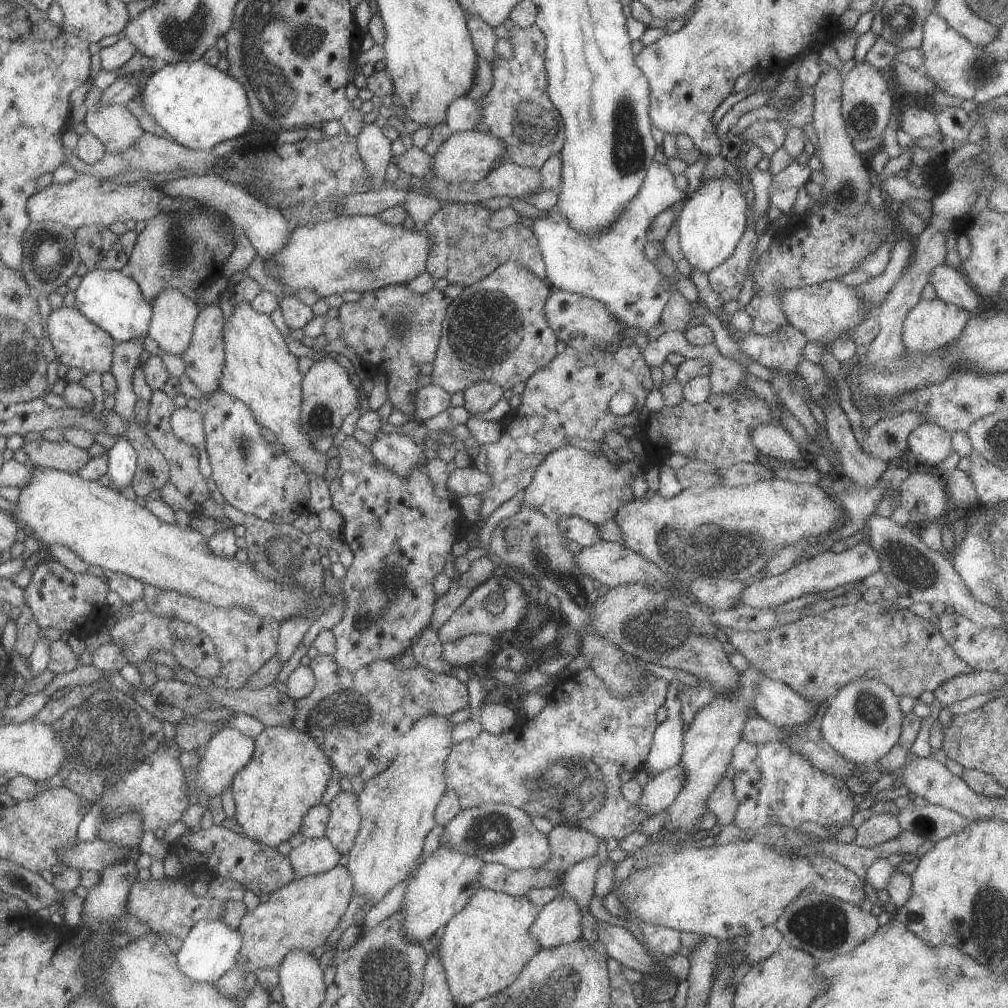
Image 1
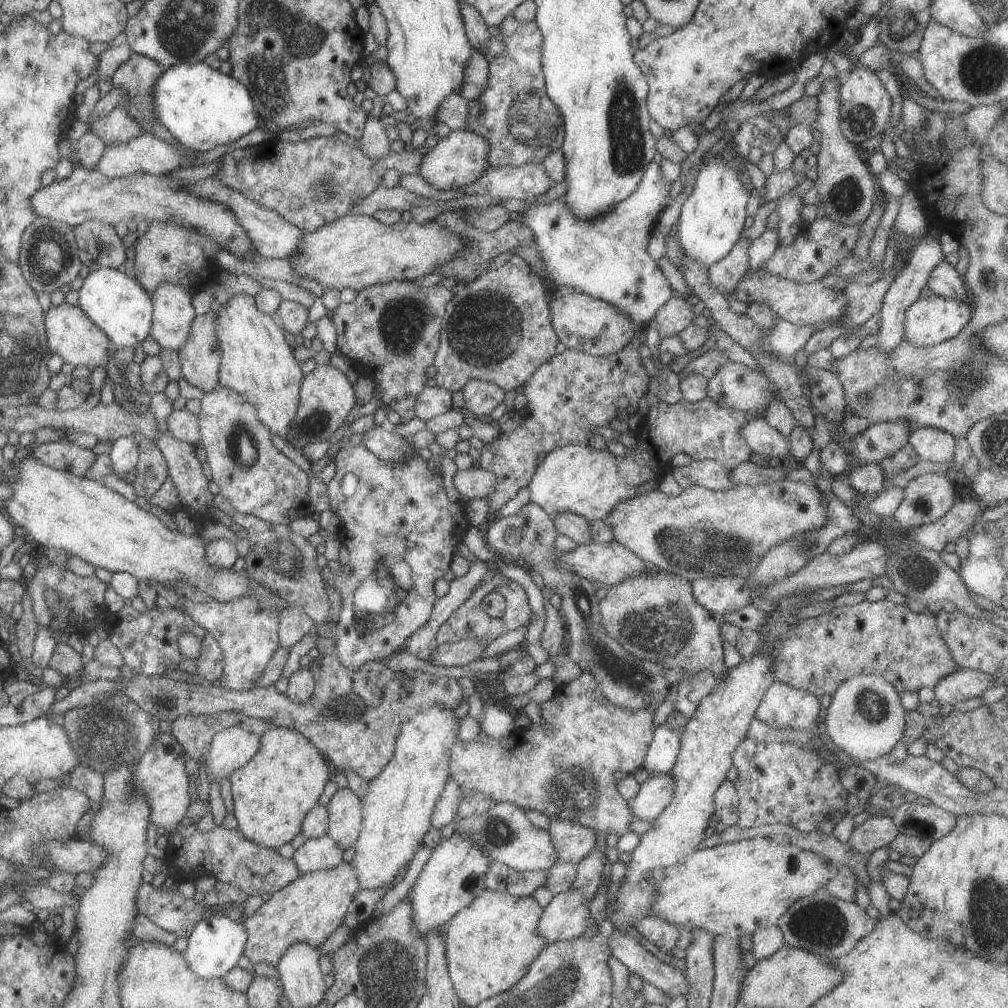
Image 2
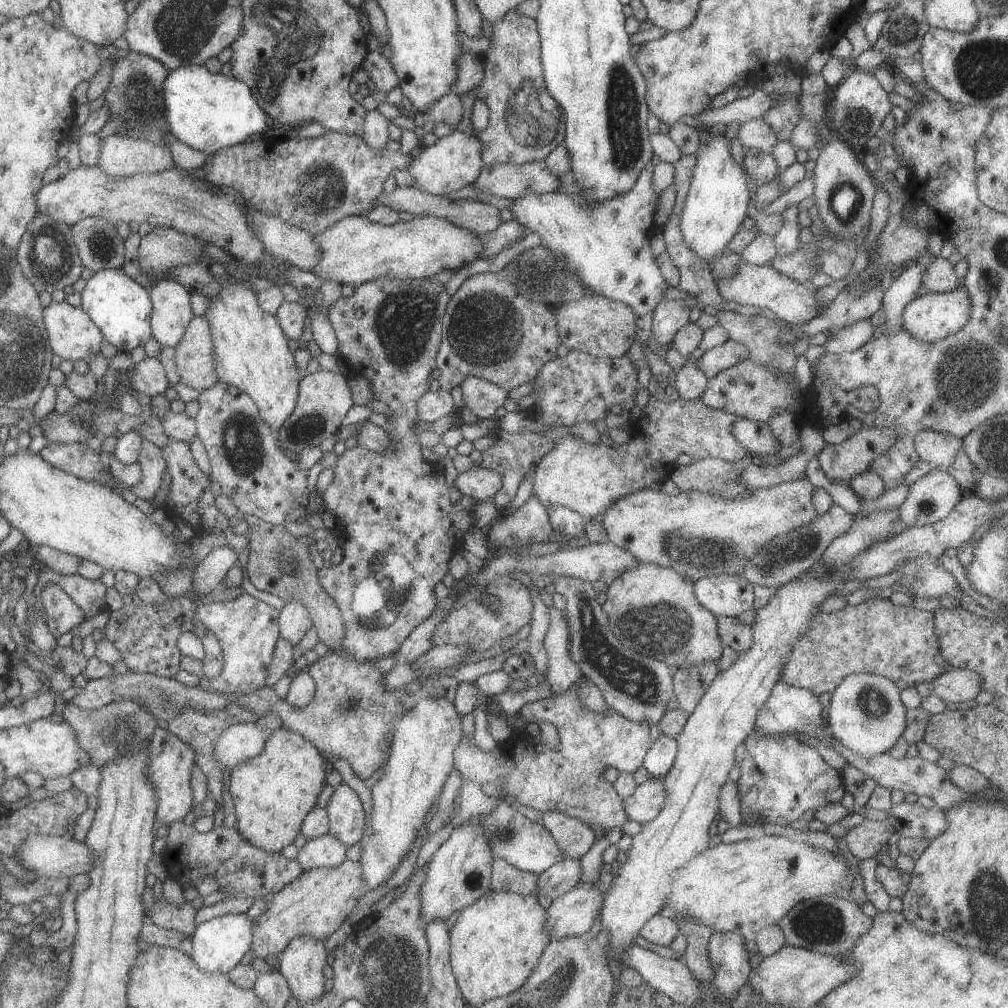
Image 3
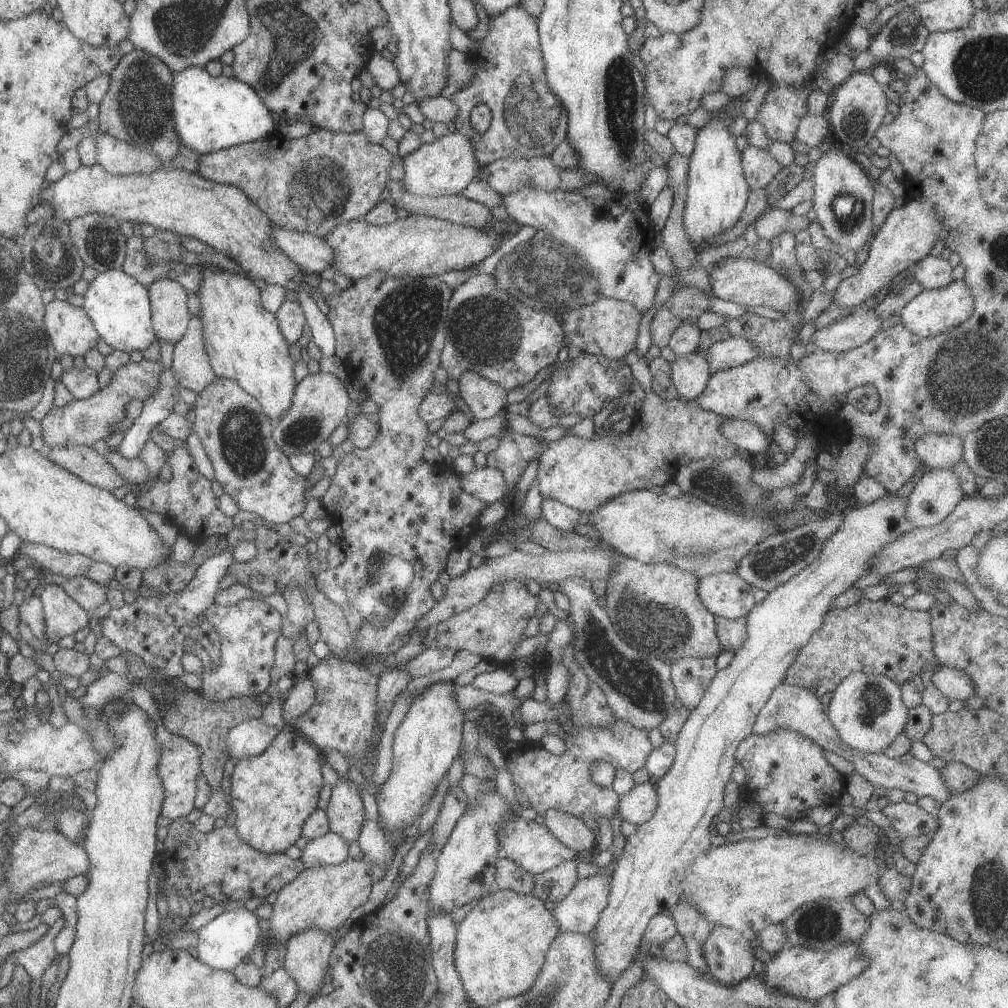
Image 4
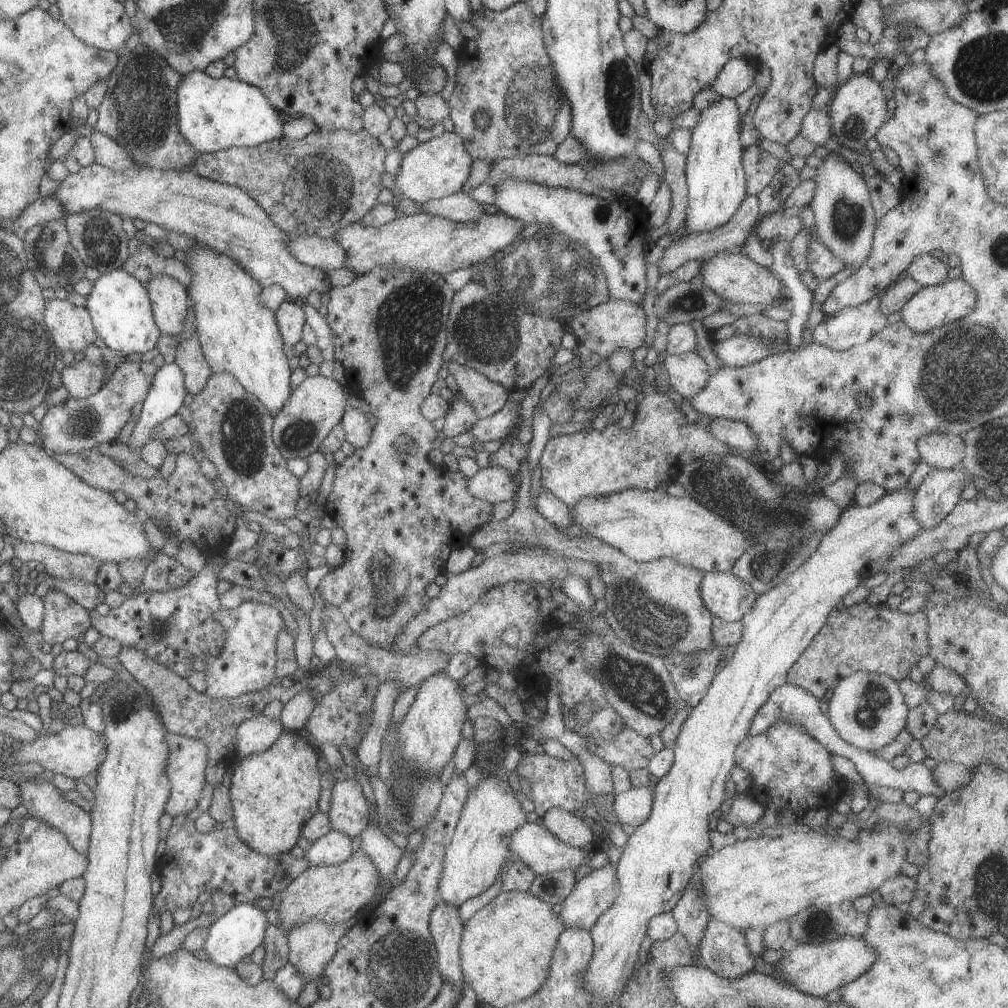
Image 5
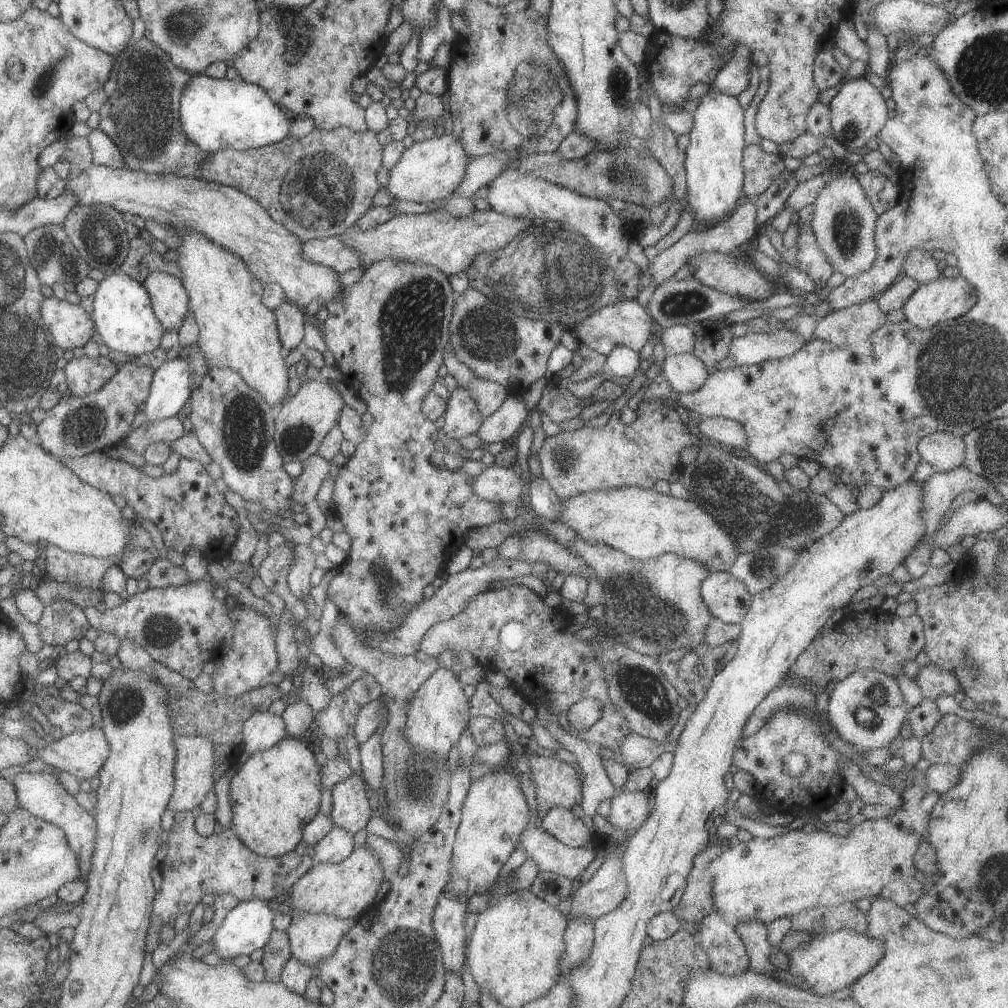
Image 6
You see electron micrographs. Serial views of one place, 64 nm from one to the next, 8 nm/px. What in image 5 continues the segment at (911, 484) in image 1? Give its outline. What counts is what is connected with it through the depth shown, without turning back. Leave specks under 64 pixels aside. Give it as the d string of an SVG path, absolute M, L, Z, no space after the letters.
M961 467L954 469L932 469L924 478L914 494L914 518L926 530L934 530L954 510L960 500L962 490L970 483L974 484L974 476Z

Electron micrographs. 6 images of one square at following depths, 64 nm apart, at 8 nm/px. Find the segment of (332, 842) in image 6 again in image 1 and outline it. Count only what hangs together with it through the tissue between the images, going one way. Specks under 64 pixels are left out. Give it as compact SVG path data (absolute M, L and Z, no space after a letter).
M328 837L306 839L300 846L292 848L289 859L297 878L304 878L312 874L322 874L332 870L338 862L340 862L340 852L336 850L336 846L330 842Z

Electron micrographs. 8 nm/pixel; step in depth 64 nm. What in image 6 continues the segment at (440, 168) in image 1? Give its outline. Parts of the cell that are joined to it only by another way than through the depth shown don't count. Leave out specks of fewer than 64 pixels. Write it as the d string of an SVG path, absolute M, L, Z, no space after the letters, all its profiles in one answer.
M454 133L441 137L414 142L404 150L401 159L391 168L384 189L393 200L412 202L433 202L452 194L454 188L462 182L470 158Z

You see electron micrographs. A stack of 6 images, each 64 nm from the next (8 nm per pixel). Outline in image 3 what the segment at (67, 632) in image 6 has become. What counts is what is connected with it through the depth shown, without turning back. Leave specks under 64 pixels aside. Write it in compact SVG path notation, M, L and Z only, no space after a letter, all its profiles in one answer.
M48 584L42 591L41 599L44 608L49 611L48 625L54 638L58 639L66 632L73 632L87 620L80 606L58 584Z

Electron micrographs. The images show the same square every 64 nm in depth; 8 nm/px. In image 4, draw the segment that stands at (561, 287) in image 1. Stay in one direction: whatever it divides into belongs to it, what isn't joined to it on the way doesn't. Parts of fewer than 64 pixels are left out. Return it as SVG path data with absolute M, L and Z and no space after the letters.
M522 188L512 194L500 195L502 205L508 212L509 219L519 225L533 226L536 230L544 230L548 236L552 236L562 246L572 248L588 272L600 282L600 294L602 297L630 302L642 313L654 307L654 296L660 284L661 273L650 262L653 236L655 228L651 226L648 205L640 202L639 190L631 193L619 192L615 197L585 197L580 191L552 190L546 192L542 188Z

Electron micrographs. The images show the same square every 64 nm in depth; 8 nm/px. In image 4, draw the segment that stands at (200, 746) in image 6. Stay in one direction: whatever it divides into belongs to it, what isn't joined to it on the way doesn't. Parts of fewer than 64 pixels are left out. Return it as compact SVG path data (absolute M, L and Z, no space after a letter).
M132 684L131 700L142 710L146 711L149 718L156 726L156 740L158 746L162 748L160 752L160 762L158 762L158 776L164 786L164 804L162 807L162 816L168 820L186 817L195 809L196 793L198 792L197 779L202 775L202 750L190 740L177 734L172 734L163 724L161 713L155 704L150 692L140 684Z

